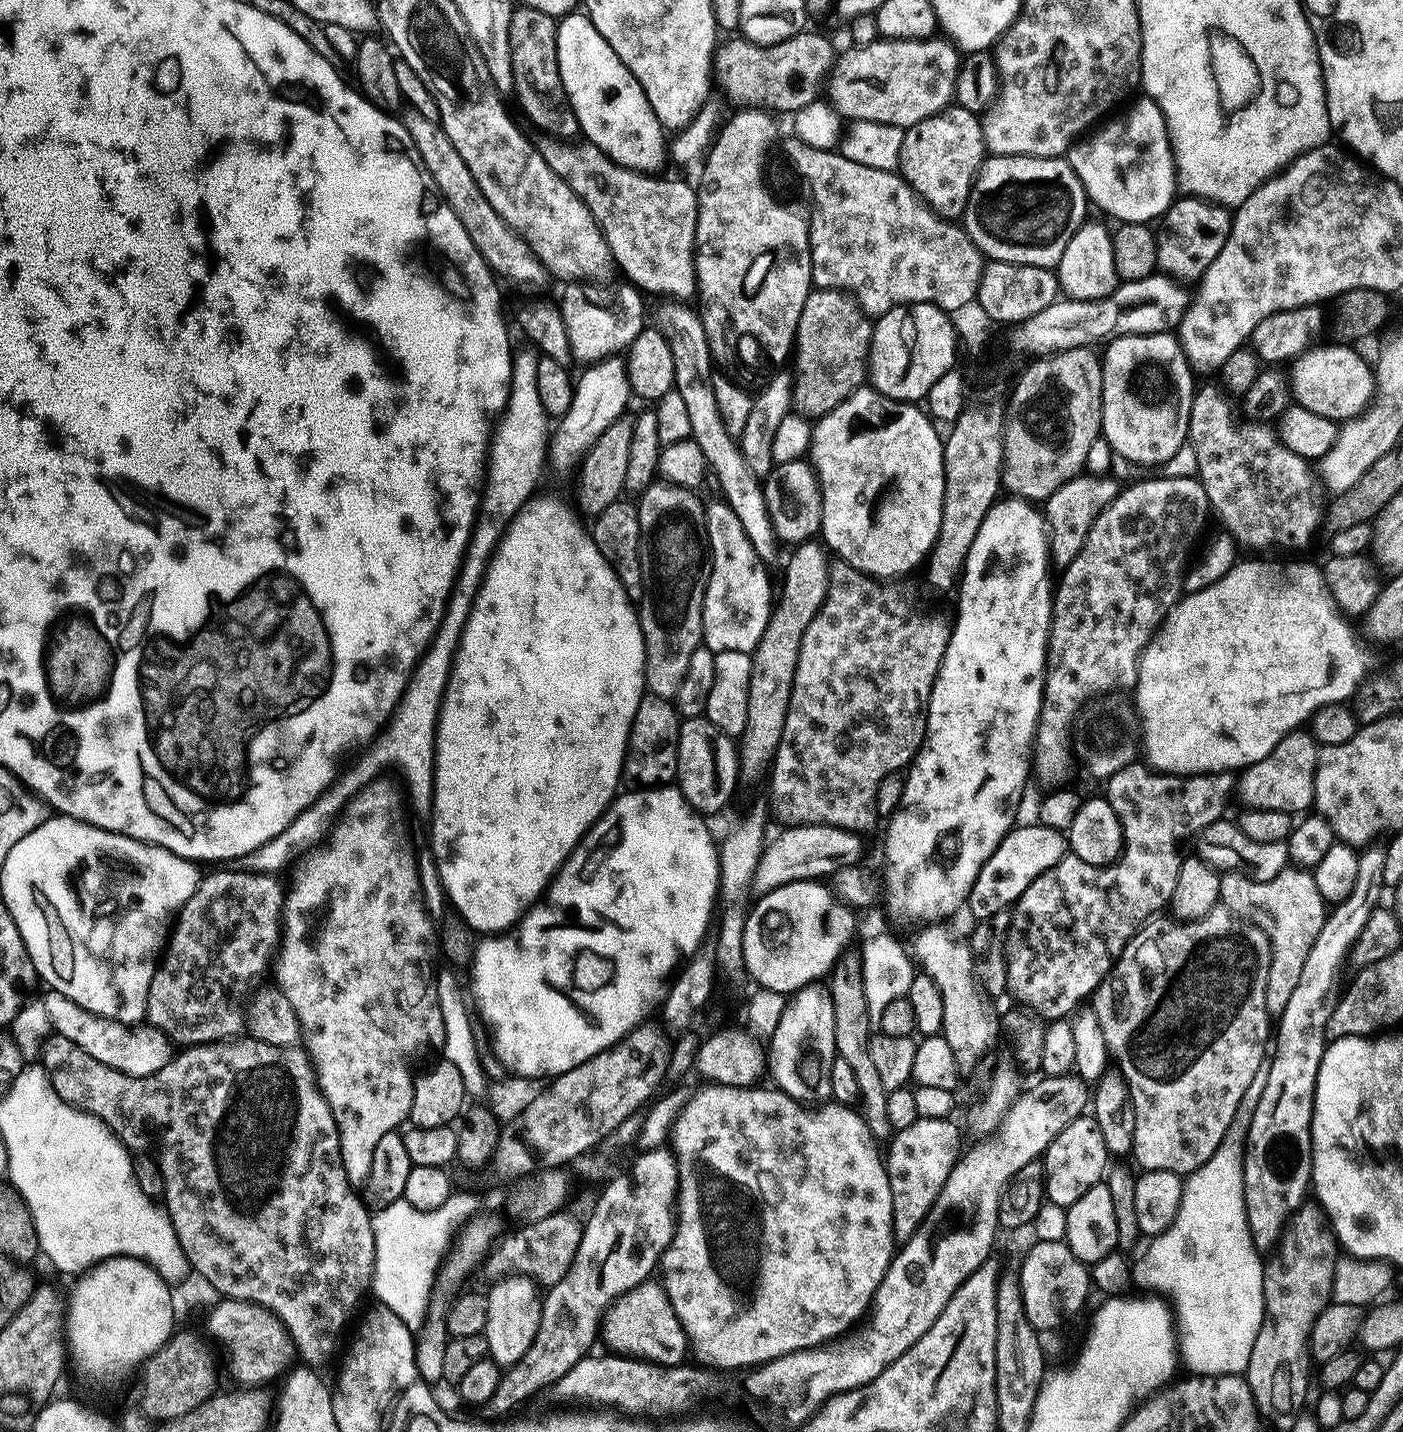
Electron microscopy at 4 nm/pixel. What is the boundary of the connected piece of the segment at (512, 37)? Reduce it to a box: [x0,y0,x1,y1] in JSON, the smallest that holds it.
[508,6,580,138]

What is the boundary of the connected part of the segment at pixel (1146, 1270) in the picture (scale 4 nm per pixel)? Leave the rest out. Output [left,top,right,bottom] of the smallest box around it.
[1134,1142,1266,1376]

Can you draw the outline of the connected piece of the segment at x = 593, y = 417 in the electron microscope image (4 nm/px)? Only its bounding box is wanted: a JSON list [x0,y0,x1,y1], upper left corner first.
[550,358,630,468]

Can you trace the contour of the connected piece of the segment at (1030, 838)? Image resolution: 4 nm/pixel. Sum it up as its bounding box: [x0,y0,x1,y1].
[967,822,1066,922]

